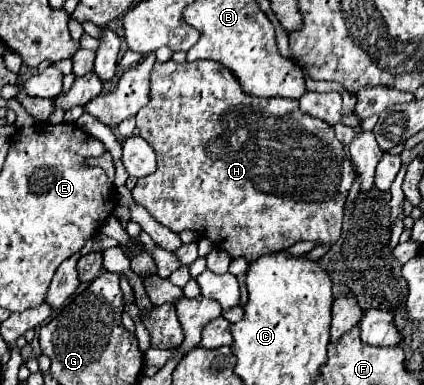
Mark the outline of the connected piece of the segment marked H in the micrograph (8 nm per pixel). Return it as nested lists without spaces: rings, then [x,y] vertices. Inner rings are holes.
[[[207,59],[207,61],[193,61],[193,63],[181,63],[181,65],[177,65],[175,61],[155,63],[155,71],[151,75],[151,101],[147,107],[143,107],[137,113],[137,127],[141,129],[141,137],[145,141],[149,141],[157,153],[157,171],[147,177],[141,177],[137,181],[137,185],[133,187],[133,199],[139,205],[143,205],[157,223],[169,227],[173,233],[181,233],[183,229],[193,229],[199,235],[213,241],[213,245],[226,251],[233,259],[245,257],[247,261],[255,261],[267,253],[283,251],[299,241],[311,241],[315,245],[329,245],[329,247],[333,247],[339,241],[343,203],[347,199],[349,187],[355,181],[355,171],[347,157],[345,147],[335,137],[333,125],[327,125],[319,119],[309,117],[309,115],[305,115],[305,125],[303,125],[303,113],[299,111],[297,99],[281,99],[281,97],[259,99],[259,97],[247,95],[241,89],[241,83],[237,81],[237,77],[219,61]]]

